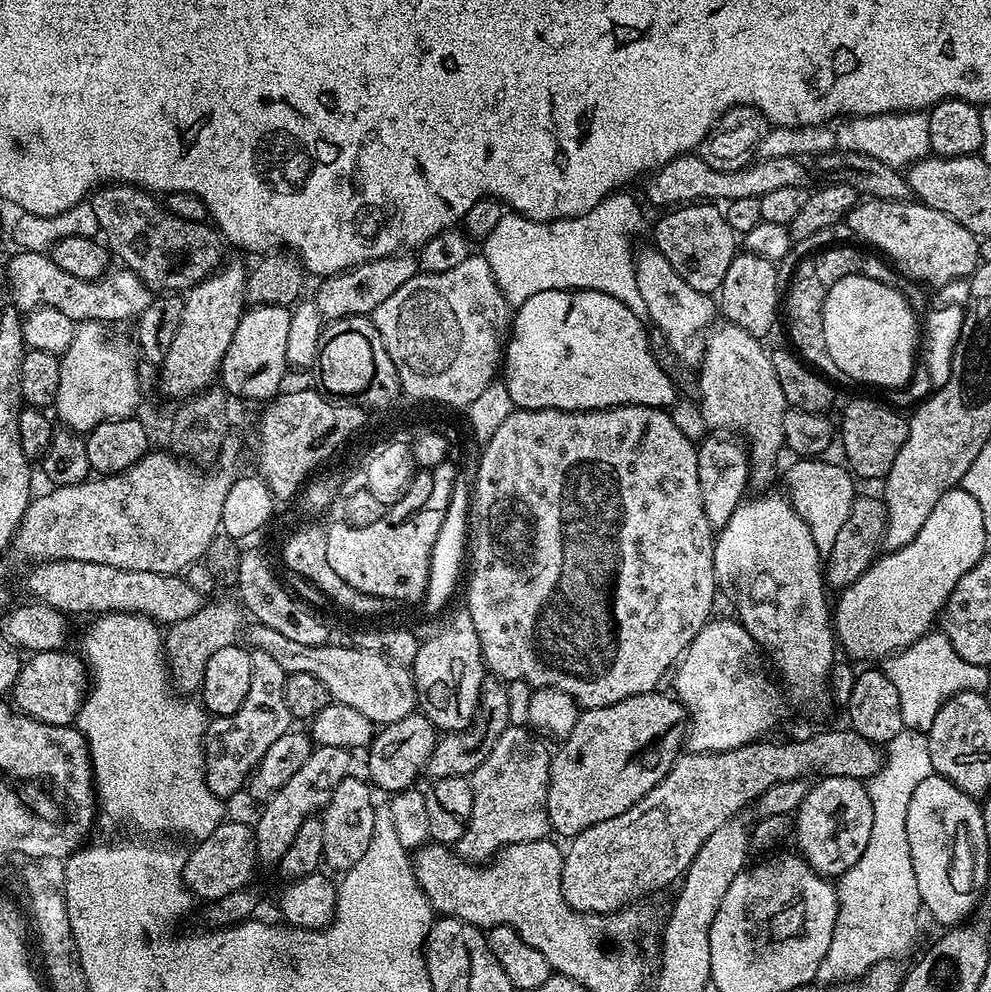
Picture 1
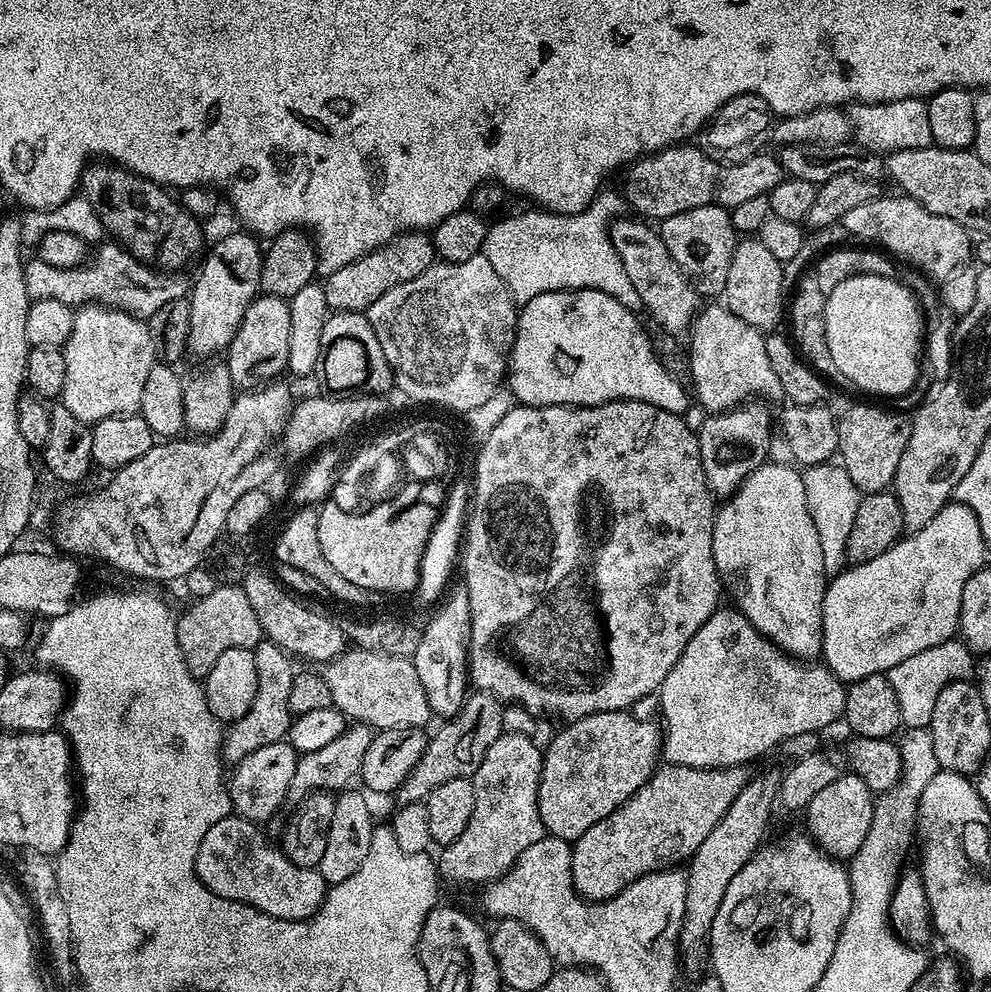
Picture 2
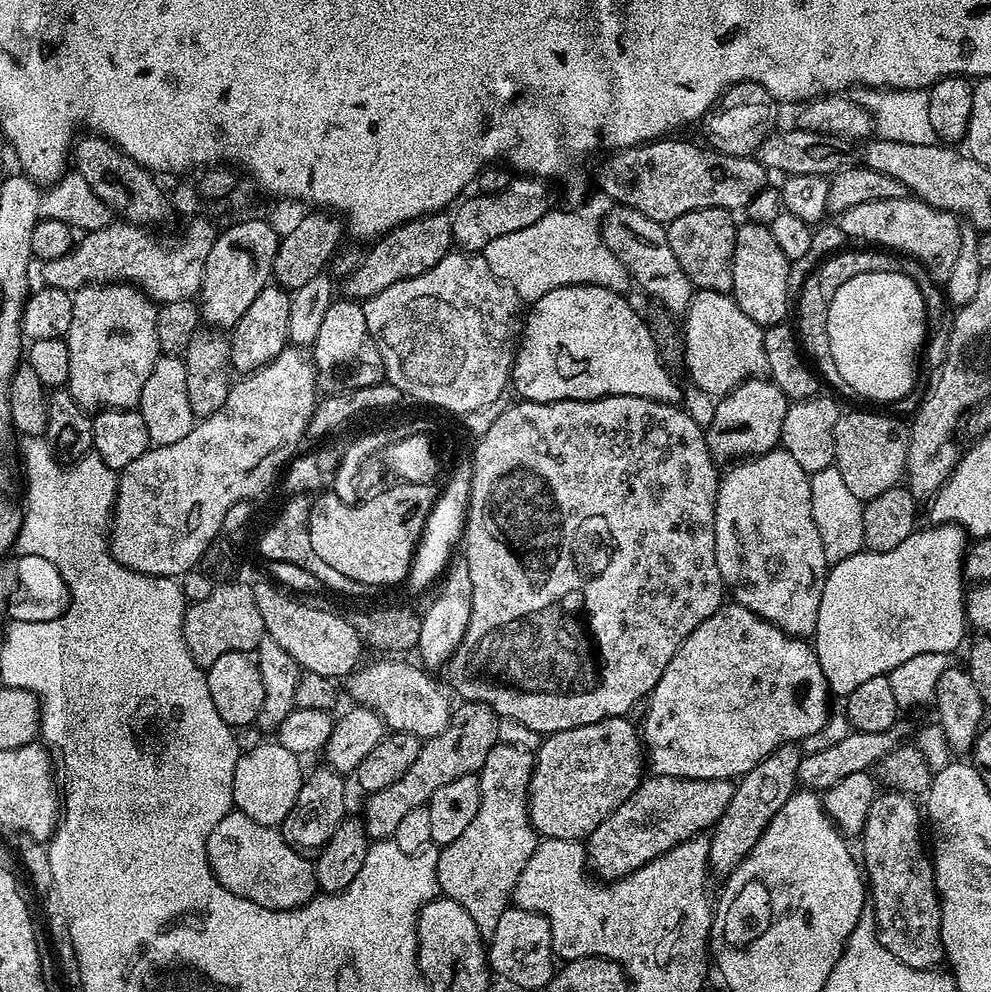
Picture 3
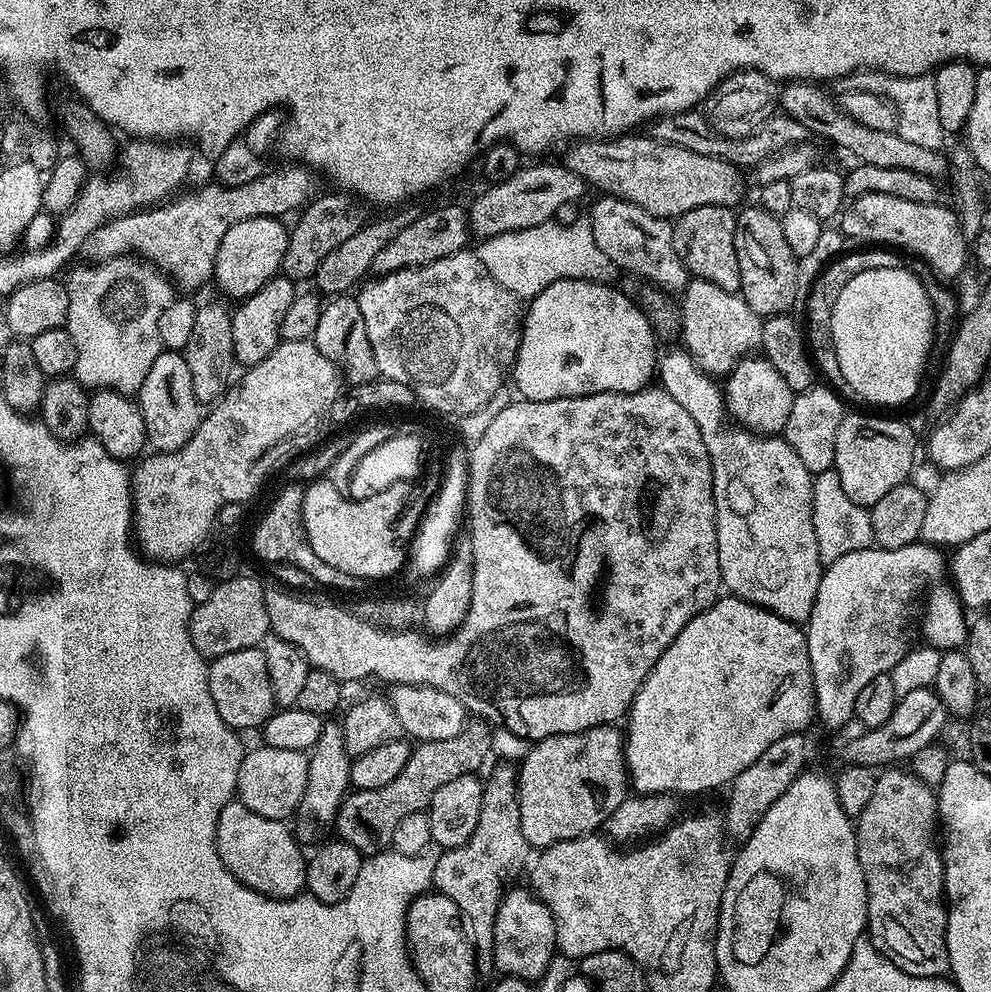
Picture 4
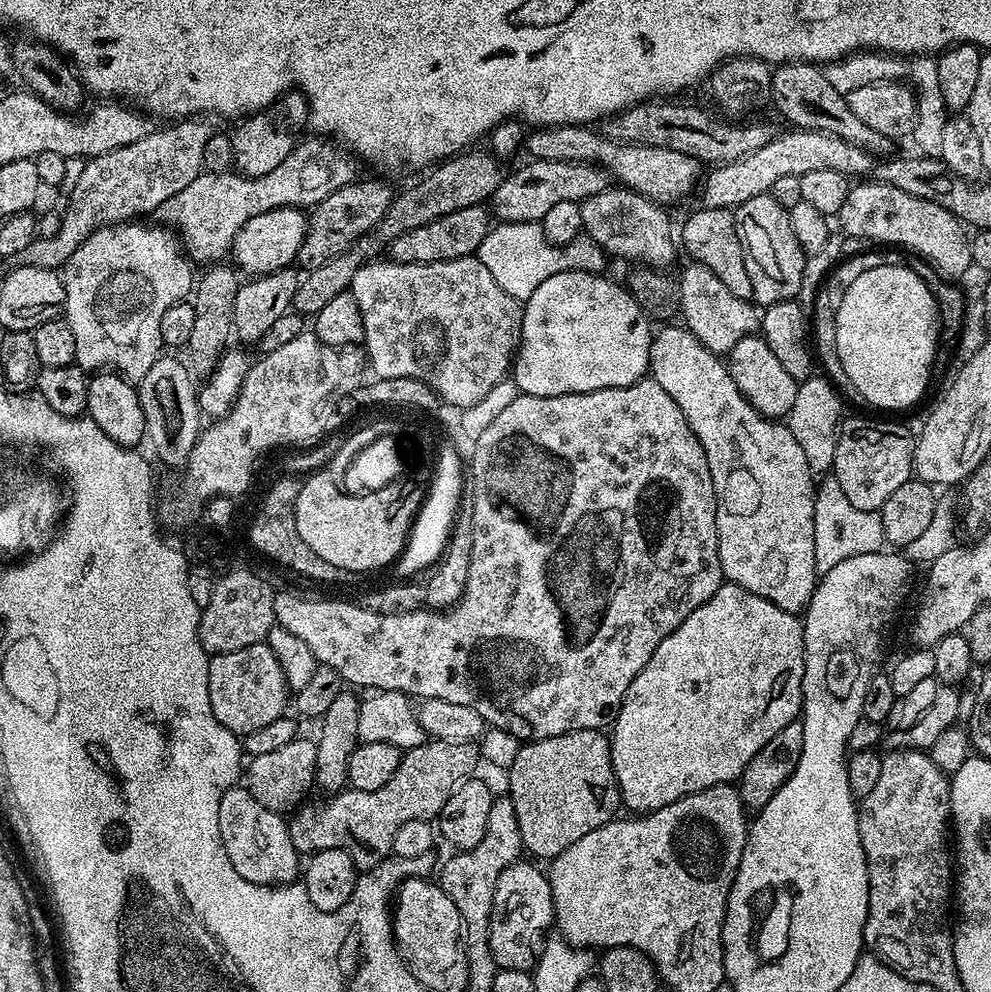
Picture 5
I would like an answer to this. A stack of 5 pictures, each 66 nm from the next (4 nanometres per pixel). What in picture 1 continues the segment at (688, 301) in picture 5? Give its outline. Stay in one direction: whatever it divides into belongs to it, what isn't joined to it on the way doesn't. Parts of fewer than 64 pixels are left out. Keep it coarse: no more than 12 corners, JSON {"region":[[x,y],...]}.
{"region":[[713,327],[698,365],[709,429],[776,476],[790,405],[761,337]]}

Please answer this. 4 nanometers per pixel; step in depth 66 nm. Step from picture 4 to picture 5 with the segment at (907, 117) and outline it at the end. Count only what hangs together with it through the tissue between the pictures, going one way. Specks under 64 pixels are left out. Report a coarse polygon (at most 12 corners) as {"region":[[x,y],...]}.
{"region":[[865,50],[827,65],[834,90],[907,82],[918,93],[911,139],[942,154],[950,113],[937,57]]}

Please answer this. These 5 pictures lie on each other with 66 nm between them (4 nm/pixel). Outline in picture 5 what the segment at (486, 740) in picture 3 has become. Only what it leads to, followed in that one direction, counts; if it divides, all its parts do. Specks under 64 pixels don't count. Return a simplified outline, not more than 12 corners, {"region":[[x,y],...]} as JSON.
{"region":[[429,739],[382,790],[349,787],[288,820],[301,854],[346,850],[360,872],[405,822],[435,821],[477,775],[475,743]]}

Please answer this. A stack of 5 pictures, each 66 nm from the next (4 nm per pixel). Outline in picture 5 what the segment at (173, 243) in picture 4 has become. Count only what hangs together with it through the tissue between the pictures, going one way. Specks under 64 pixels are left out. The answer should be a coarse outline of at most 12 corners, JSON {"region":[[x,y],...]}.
{"region":[[324,138],[262,177],[204,170],[162,203],[193,265],[229,255],[250,218],[311,210],[357,179]]}

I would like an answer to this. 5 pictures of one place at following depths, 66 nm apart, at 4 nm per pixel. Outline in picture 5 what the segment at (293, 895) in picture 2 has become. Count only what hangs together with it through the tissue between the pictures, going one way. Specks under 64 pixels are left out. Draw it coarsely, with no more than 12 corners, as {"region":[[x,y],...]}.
{"region":[[247,787],[222,794],[226,858],[246,882],[301,875],[288,820]]}

